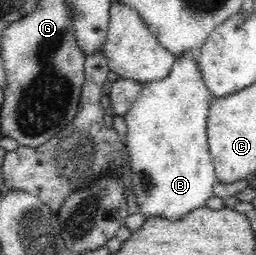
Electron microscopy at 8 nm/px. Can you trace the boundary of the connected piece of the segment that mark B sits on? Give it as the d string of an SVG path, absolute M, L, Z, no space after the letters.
M182 51L167 76L142 85L136 102L124 115L131 184L146 217L181 219L204 207L218 183L207 141L208 113L215 99L197 64L197 51Z

